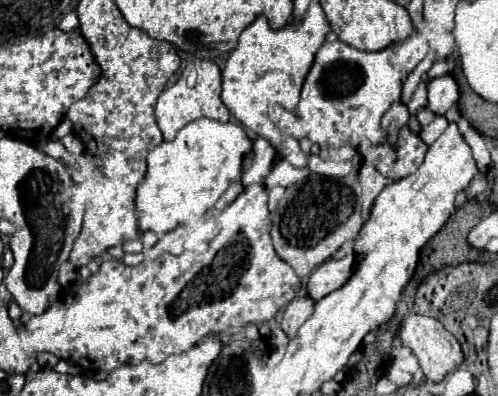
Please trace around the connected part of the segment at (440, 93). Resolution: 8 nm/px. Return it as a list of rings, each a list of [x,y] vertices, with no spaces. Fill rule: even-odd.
[[[450,75],[438,77],[426,85],[428,91],[428,105],[426,109],[432,111],[434,115],[444,115],[450,107],[454,107],[458,99],[458,89],[456,81]]]

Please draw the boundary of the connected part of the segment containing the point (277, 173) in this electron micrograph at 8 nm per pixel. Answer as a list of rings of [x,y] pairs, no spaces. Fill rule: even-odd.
[[[281,160],[265,178],[265,185],[268,191],[275,186],[281,186],[286,189],[287,183],[297,183],[306,179],[309,174],[308,167],[298,169],[289,164],[286,160]]]

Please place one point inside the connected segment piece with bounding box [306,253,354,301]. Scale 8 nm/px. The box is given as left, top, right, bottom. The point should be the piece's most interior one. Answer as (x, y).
(329, 275)

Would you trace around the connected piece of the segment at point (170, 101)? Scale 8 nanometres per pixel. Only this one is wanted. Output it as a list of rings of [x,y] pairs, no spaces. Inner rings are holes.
[[[192,61],[182,77],[174,83],[168,85],[156,105],[154,105],[154,113],[156,113],[156,121],[158,127],[164,135],[166,141],[172,141],[176,137],[176,133],[190,121],[198,119],[198,117],[210,117],[216,121],[230,121],[230,111],[228,107],[220,101],[220,91],[222,91],[222,79],[220,79],[220,69],[218,65],[214,65],[212,61]]]

